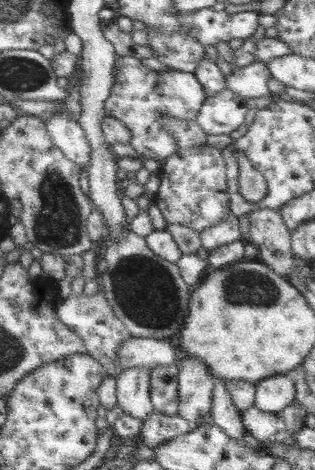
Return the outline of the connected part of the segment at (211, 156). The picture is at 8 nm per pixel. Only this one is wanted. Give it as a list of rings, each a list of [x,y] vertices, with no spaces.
[[[208,144],[179,148],[176,154],[164,160],[159,170],[161,183],[153,199],[167,226],[186,226],[201,234],[205,229],[220,225],[231,213],[227,170],[223,149]]]

